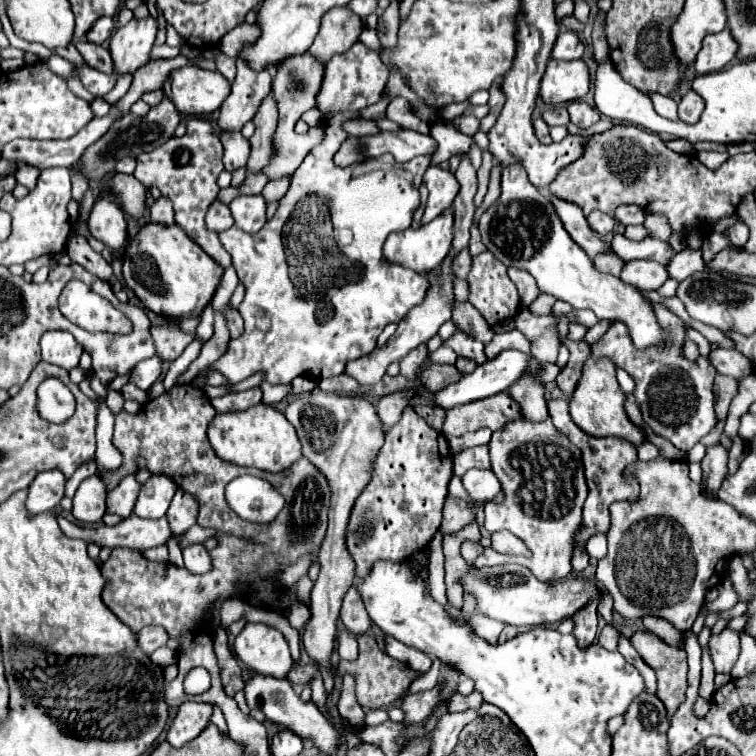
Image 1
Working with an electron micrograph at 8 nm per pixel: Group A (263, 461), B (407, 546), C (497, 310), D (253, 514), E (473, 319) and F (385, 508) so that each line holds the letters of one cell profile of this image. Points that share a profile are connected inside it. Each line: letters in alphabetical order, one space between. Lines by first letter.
A
B F
C
D
E

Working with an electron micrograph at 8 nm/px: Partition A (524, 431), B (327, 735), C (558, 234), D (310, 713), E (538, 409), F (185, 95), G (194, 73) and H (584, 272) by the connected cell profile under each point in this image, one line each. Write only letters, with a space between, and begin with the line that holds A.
A
B D
C H
E
F G

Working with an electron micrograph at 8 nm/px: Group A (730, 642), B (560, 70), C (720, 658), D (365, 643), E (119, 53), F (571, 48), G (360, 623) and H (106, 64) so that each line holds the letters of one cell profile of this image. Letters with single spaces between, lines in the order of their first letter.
A C
B
D
E
F
G
H

